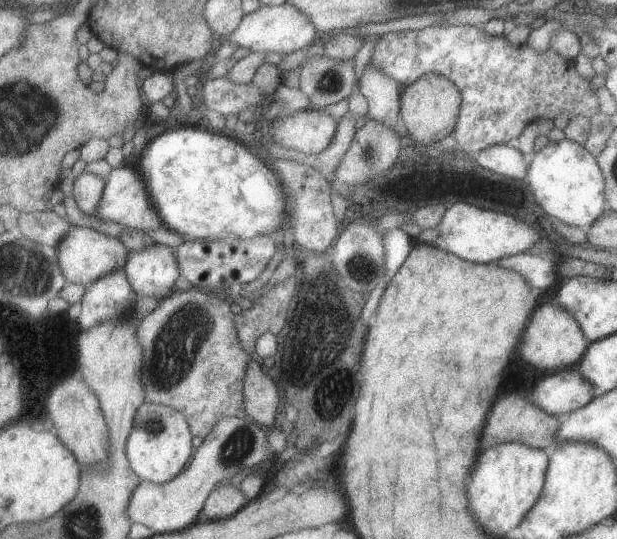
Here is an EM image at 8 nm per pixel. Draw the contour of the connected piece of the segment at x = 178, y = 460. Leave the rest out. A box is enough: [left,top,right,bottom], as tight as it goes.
[128,400,197,483]

